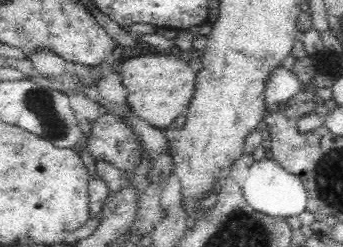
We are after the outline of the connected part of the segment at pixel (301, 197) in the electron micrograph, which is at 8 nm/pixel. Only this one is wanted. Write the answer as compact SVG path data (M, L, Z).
M265 158L255 161L250 166L248 175L243 182L242 195L247 204L256 212L282 219L289 218L289 216L299 216L306 210L308 198L302 180L298 176L287 172L274 159Z

